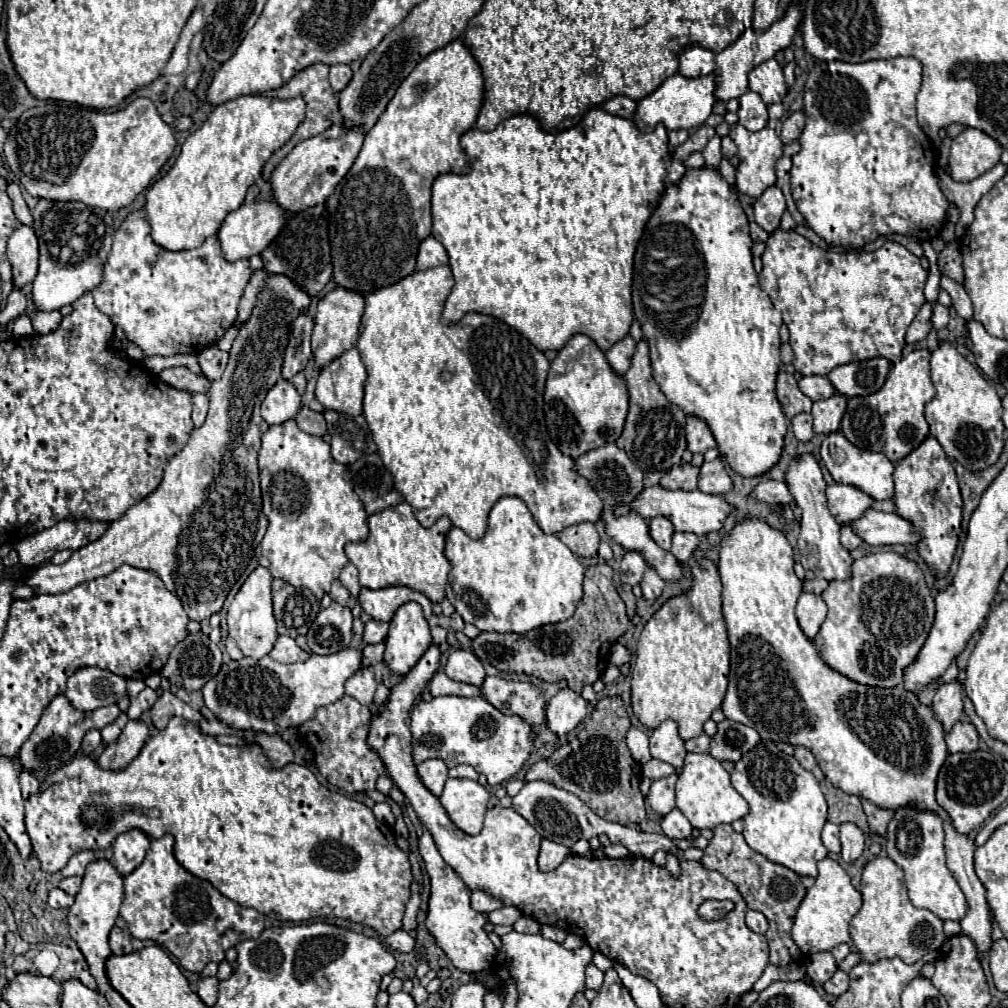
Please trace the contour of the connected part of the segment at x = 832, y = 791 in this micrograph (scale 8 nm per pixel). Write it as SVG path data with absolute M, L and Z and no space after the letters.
M829 779L821 781L821 791L823 791L827 805L829 805L827 819L831 823L841 825L845 821L853 821L865 833L869 833L869 827L865 823L865 813L863 813L863 807L861 807L861 799L857 799L855 795L845 795L843 791L837 791L837 787L833 787L829 783Z

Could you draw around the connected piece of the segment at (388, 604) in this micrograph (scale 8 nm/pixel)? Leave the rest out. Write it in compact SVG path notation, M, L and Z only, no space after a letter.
M363 587L357 599L361 603L361 609L377 621L391 621L395 611L407 601L417 601L423 607L425 619L433 615L431 601L417 591L409 591L407 587L385 587L385 589L375 589L375 591Z

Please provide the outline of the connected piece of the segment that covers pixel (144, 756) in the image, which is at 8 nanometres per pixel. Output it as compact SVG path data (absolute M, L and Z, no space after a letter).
M173 717L163 731L159 731L157 735L153 735L145 743L141 753L123 771L119 771L119 773L103 771L103 769L97 767L95 761L87 759L85 755L77 755L65 767L53 771L41 785L43 785L41 791L31 795L27 799L27 803L25 803L25 825L27 825L27 833L31 837L31 843L33 843L33 851L35 851L37 859L41 861L43 871L47 871L47 873L61 871L65 867L65 863L69 861L69 857L75 855L77 851L107 849L119 833L137 827L137 829L145 831L149 837L153 837L153 839L157 839L157 835L171 833L175 837L175 857L177 857L177 861L189 873L193 873L193 875L197 875L201 879L207 879L225 897L233 899L241 907L251 907L251 909L257 909L257 911L265 913L267 917L281 919L281 921L291 921L291 923L301 923L301 921L309 921L309 919L323 919L323 917L349 919L349 921L359 923L363 927L375 929L377 935L381 935L381 937L387 937L387 935L395 933L397 929L401 929L405 905L407 905L407 901L411 897L413 875L411 875L411 865L409 865L407 853L403 849L399 849L397 843L395 843L393 827L379 823L375 819L373 811L367 809L365 803L355 801L355 799L351 799L351 797L347 797L343 793L329 791L327 787L323 787L317 781L317 777L303 765L287 763L283 769L277 769L277 775L275 775L273 767L269 767L269 761L265 759L261 747L257 747L257 745L245 745L245 747L219 745L215 741L215 737L203 735L201 731L197 731L197 725L185 721L183 717Z

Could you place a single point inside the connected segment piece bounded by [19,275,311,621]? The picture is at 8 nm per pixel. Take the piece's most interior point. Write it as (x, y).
(198, 530)

